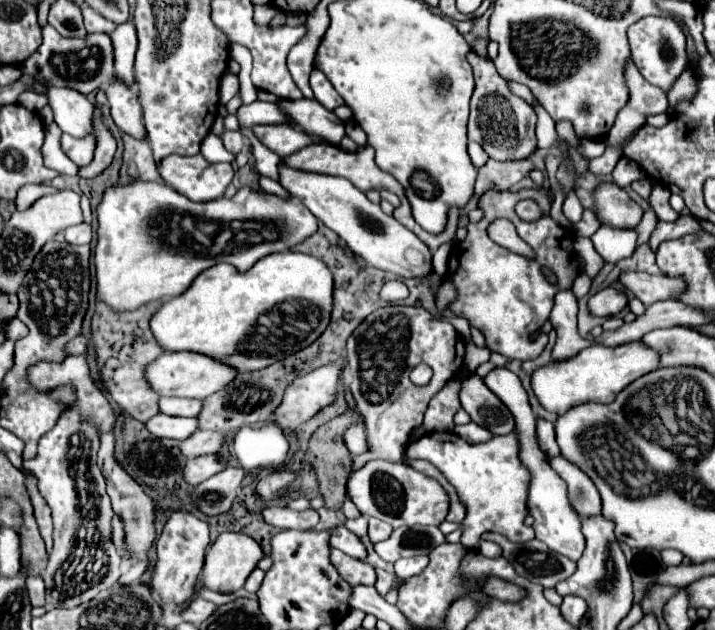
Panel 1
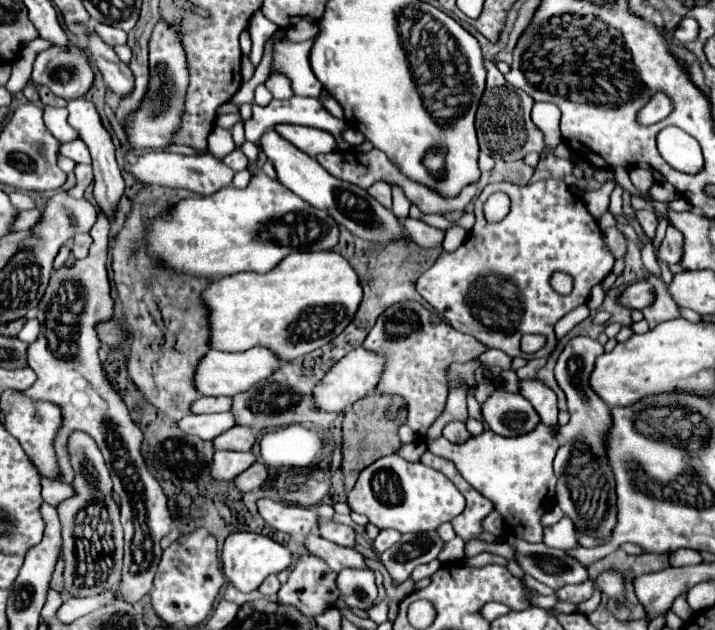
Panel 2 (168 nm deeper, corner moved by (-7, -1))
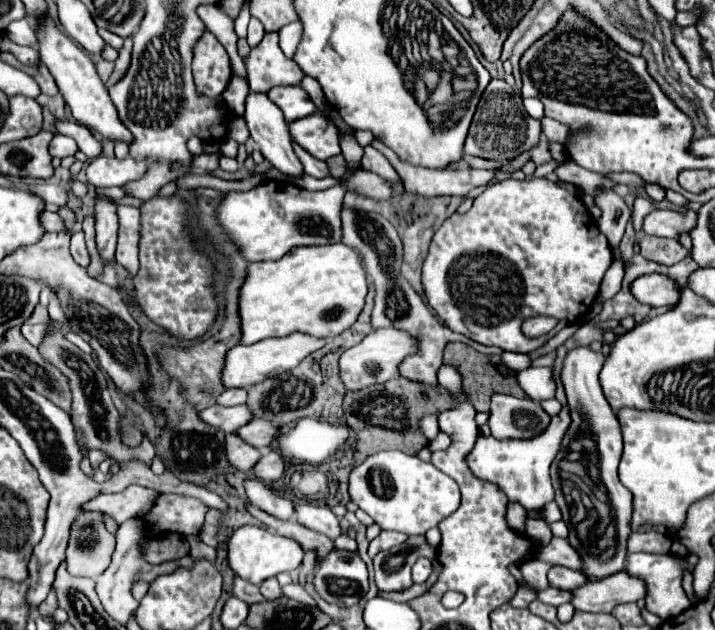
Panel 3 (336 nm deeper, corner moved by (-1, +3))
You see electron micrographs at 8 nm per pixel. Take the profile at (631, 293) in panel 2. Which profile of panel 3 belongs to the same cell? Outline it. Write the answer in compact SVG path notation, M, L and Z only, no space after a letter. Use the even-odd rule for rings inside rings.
M643 275L631 283L631 295L651 307L671 307L679 301L679 287L665 275Z

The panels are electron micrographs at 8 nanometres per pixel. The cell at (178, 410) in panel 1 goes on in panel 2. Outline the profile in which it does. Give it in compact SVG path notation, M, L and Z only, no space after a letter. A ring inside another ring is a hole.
M201 397L193 403L191 411L193 413L221 413L229 411L233 405L231 397Z

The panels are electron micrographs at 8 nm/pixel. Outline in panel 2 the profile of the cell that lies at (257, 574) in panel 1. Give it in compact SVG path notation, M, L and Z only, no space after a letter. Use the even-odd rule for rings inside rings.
M269 575L269 577L261 583L259 591L261 591L263 595L267 595L267 597L275 597L275 595L277 595L277 591L279 591L279 587L281 587L279 579L277 579L275 575Z

